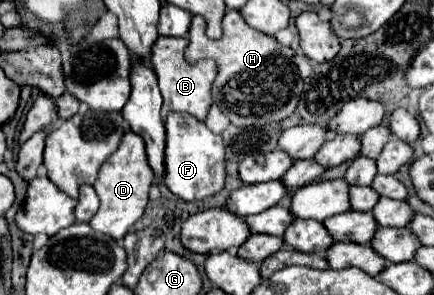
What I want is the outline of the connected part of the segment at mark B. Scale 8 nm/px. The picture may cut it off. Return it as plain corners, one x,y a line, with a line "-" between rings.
157,37
157,41
151,47
151,65
159,77
159,89
163,95
161,115
165,117
171,111
183,111
203,121
211,107
211,83
217,75
217,67
213,65
211,59
205,59
195,65
187,63
183,57
185,47
187,39
183,37

